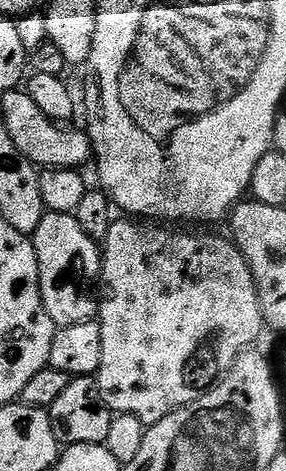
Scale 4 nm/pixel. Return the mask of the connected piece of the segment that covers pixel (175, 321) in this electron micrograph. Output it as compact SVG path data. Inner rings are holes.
M118 217L101 248L100 306L96 319L102 325L104 357L100 357L96 376L98 392L111 411L136 417L145 425L158 423L205 395L226 376L243 351L257 344L254 342L264 332L256 281L241 249L229 238L181 235L166 227L169 226Z

